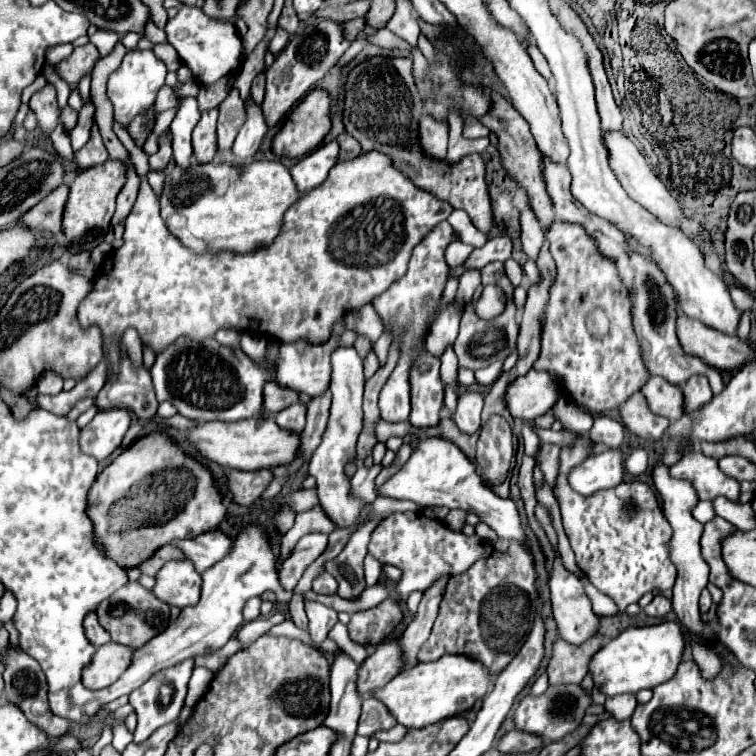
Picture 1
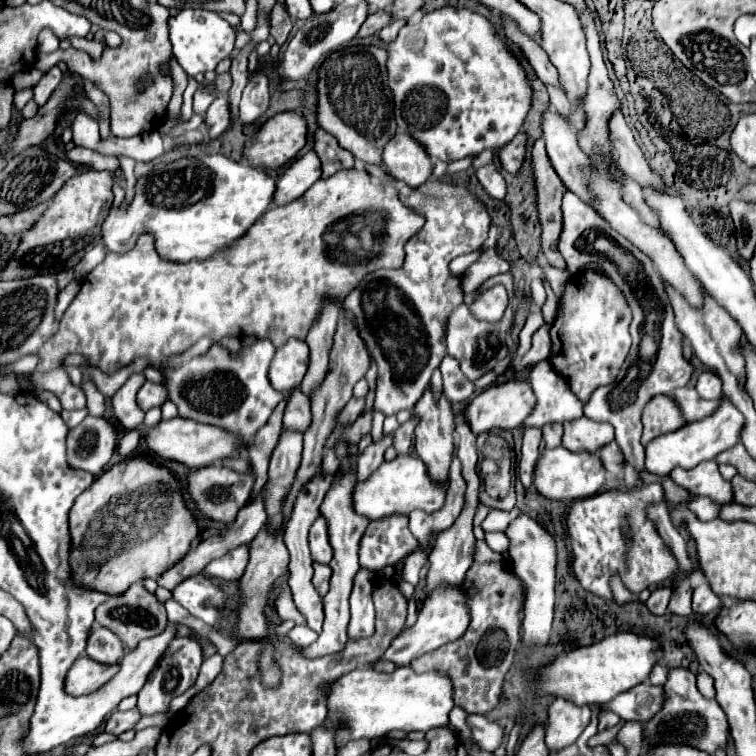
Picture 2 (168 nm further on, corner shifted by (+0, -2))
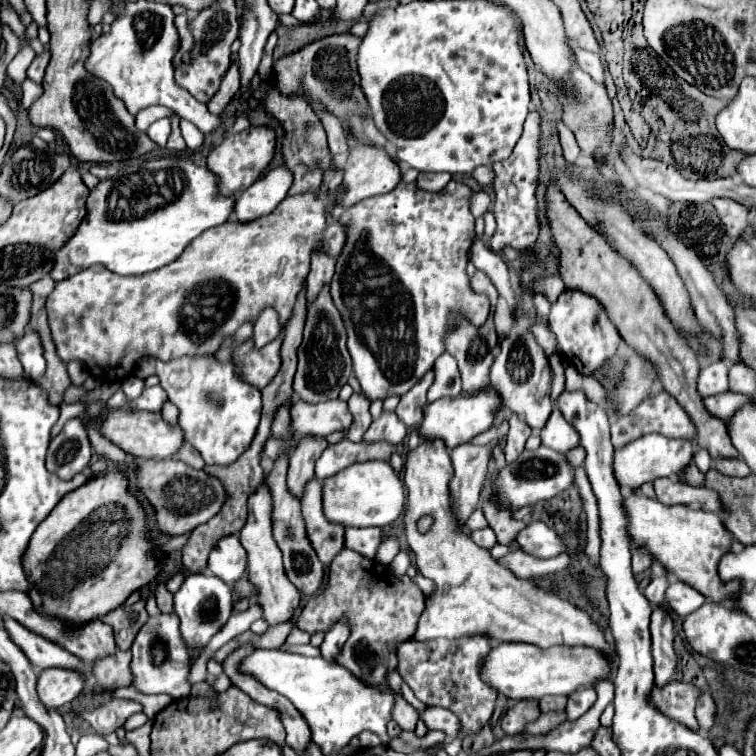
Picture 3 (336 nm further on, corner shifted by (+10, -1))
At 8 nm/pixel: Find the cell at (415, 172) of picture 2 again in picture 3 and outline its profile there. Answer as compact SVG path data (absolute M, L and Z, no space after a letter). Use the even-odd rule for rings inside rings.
M356 143L350 149L350 155L348 155L346 165L344 165L344 181L342 183L346 187L346 195L342 197L340 207L348 209L348 207L360 203L362 199L382 195L382 193L390 193L400 181L402 181L402 171L400 171L398 163L388 155L388 151L384 147Z

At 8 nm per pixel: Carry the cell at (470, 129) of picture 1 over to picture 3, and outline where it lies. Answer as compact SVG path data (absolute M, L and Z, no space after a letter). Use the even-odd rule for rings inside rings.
M478 167L472 171L472 177L480 183L480 185L490 185L494 179L494 173L490 167Z

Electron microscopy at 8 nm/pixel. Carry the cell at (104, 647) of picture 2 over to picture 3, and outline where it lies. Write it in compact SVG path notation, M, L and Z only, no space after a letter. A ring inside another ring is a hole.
M116 649L112 655L104 655L92 663L92 679L98 687L126 687L132 681L130 651Z

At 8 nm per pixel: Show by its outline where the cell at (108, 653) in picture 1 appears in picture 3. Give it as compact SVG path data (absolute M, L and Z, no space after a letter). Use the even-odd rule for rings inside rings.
M54 667L40 671L36 689L40 691L40 699L44 699L48 707L60 709L62 705L74 701L86 689L86 683L88 679L80 671Z

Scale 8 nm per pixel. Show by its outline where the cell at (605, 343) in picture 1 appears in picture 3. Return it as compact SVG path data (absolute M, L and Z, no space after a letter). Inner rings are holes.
M564 289L560 293L558 301L550 309L550 329L556 335L558 351L576 367L580 375L594 375L600 371L606 361L616 355L618 345L622 343L622 337L616 325L608 319L604 305L596 297L578 289Z

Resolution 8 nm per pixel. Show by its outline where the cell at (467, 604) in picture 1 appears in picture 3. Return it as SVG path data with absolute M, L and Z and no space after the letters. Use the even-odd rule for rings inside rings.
M470 635L456 639L448 645L448 649L444 645L408 641L398 647L398 671L422 703L454 711L462 723L462 737L466 737L490 721L498 697L498 691L484 683L480 673L480 665L484 663L490 649L492 645L488 635Z

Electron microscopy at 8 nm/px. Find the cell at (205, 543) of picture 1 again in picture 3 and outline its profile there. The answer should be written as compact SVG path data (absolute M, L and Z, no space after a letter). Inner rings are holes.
M228 535L216 543L208 557L208 571L220 577L226 585L232 585L246 571L246 551L238 541L238 535Z

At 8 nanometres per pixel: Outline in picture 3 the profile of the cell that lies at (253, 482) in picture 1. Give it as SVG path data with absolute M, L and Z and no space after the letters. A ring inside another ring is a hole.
M140 459L140 475L136 485L156 509L160 531L168 535L188 535L194 527L208 523L228 499L228 493L220 479L208 475L206 471L192 469L190 465L176 459Z

